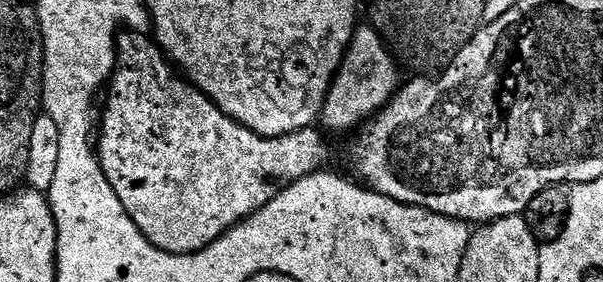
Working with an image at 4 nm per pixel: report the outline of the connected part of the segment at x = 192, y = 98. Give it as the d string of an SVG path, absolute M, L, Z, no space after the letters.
M123 29L117 36L117 62L115 70L109 80L112 95L107 99L107 108L103 111L103 128L97 131L97 154L99 164L117 197L121 197L121 205L125 213L137 225L137 229L144 235L158 251L167 251L171 255L191 255L194 251L205 249L213 241L221 238L230 227L236 227L242 219L247 219L253 213L260 211L277 193L281 193L291 183L296 183L306 175L314 175L316 171L324 170L327 163L327 143L315 132L314 126L304 127L301 131L294 131L281 137L265 137L253 133L253 129L245 129L233 117L221 113L217 105L205 93L198 91L189 80L187 80L172 64L166 55L163 54L162 47L155 42L150 34L142 31L132 31Z

